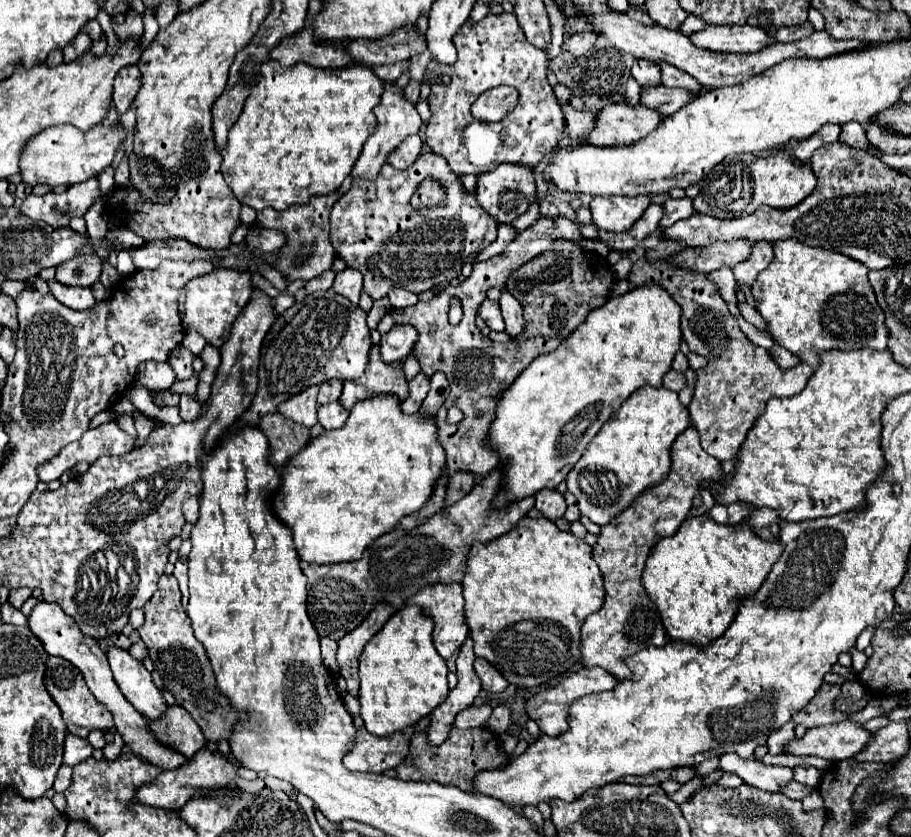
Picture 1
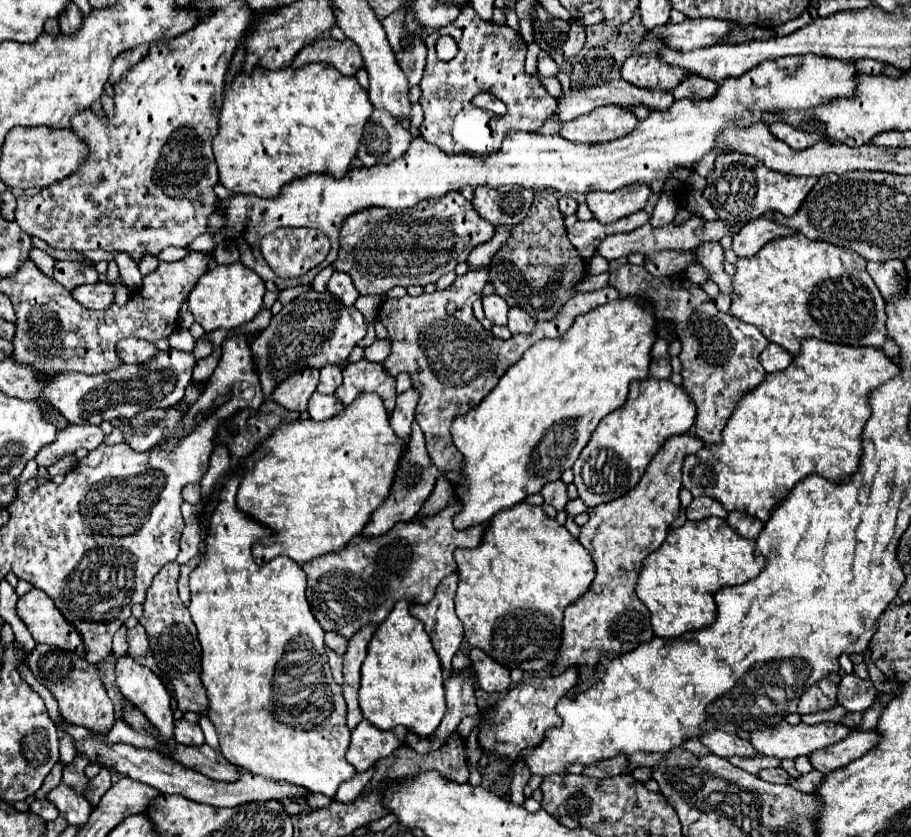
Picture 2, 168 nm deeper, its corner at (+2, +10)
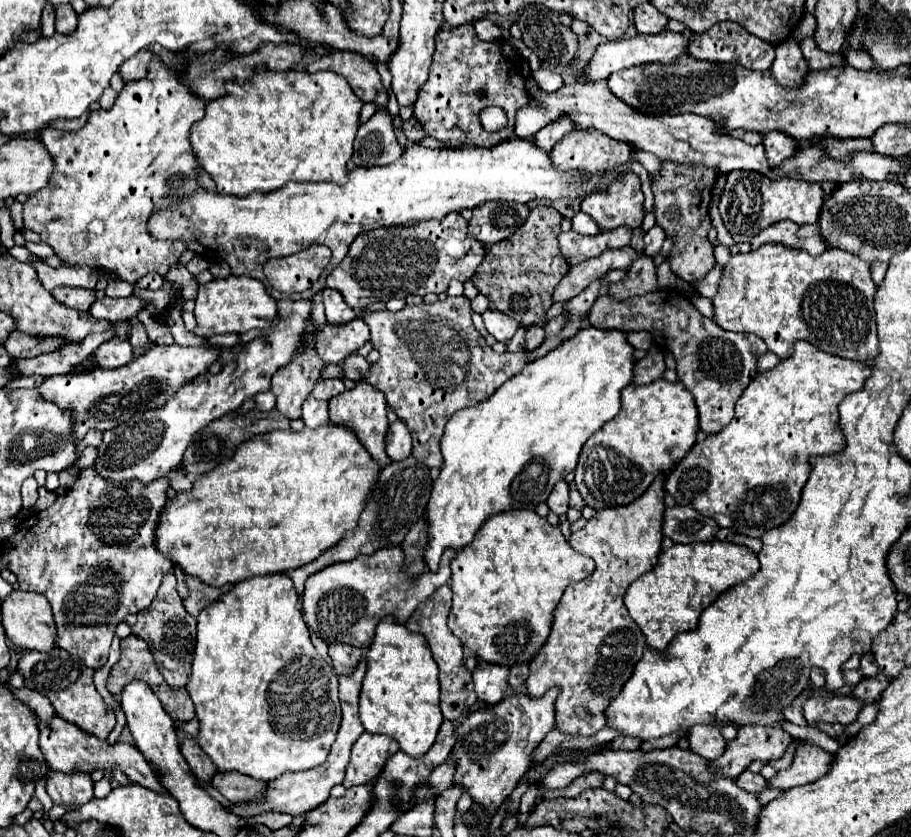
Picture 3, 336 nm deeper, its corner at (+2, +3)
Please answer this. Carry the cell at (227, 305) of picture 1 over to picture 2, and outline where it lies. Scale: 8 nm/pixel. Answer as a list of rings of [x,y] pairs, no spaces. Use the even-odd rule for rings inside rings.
[[[232,263],[232,265],[216,265],[214,269],[206,271],[196,287],[188,295],[188,309],[194,315],[194,321],[204,327],[206,333],[216,329],[236,329],[246,321],[254,319],[256,313],[262,309],[266,287],[264,281],[246,265]]]

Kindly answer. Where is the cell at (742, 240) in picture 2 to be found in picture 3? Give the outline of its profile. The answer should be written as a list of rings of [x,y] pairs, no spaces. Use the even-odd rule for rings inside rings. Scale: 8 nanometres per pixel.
[[[790,220],[778,222],[766,230],[762,230],[756,238],[752,238],[752,250],[760,248],[766,242],[780,242],[784,246],[800,248],[810,254],[820,254],[828,250],[828,242],[824,240],[818,224],[794,224]]]

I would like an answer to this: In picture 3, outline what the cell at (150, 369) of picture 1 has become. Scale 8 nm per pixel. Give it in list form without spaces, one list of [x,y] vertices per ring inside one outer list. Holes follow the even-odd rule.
[[[114,338],[98,346],[92,356],[98,368],[120,368],[132,360],[132,346],[128,344],[128,340]]]

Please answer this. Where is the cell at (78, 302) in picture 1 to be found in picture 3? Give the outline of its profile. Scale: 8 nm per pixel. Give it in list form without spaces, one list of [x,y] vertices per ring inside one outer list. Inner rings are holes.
[[[132,294],[128,298],[108,298],[108,296],[104,296],[102,300],[96,300],[92,304],[90,314],[94,318],[120,322],[120,320],[134,318],[144,308],[146,308],[146,302],[142,298],[138,298],[136,294]]]

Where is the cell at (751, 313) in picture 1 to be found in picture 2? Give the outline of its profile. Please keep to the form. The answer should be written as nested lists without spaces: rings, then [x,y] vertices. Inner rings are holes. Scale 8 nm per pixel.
[[[704,243],[696,249],[698,263],[706,267],[710,279],[720,287],[724,295],[732,293],[732,277],[724,271],[724,249],[720,243]]]

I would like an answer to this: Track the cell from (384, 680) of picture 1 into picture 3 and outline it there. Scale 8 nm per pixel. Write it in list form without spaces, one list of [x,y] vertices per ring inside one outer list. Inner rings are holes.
[[[392,616],[376,626],[376,636],[366,654],[368,670],[360,692],[360,718],[370,734],[386,734],[412,758],[424,756],[434,744],[442,724],[438,666],[422,634],[396,624]]]

